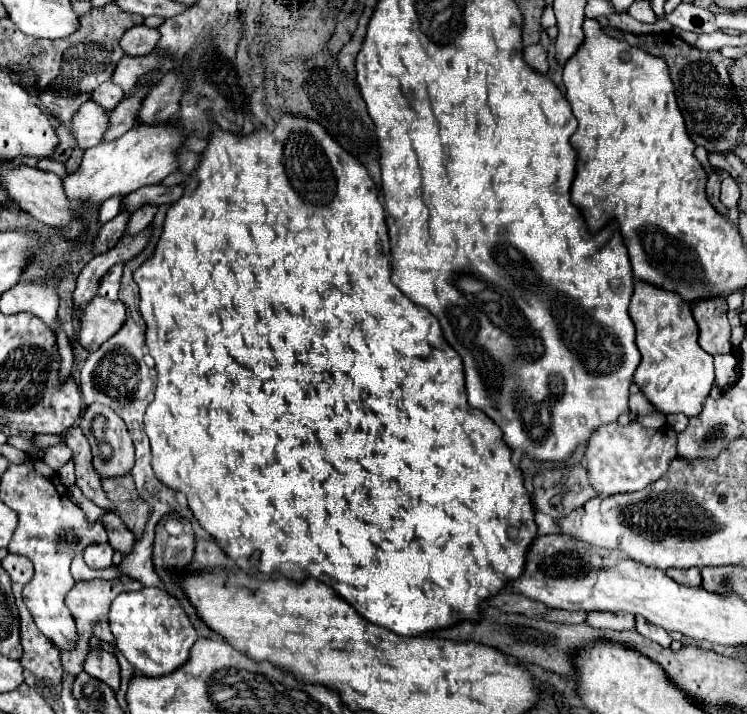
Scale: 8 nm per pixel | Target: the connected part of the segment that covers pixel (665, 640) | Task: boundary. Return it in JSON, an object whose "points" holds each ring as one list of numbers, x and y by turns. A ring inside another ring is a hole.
{"points":[[635,616,635,622,637,622,637,624,635,624,635,630,637,630,641,636,645,636,645,638,657,642,657,644,661,644,663,648,669,648,671,638,669,638,669,634,667,634,663,628,657,628,657,626,649,624,643,616]]}

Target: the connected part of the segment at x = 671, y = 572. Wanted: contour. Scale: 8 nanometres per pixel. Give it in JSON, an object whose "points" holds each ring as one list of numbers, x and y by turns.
{"points":[[669,568,667,576,673,578,675,582,679,582,679,584,685,584,685,586,693,586,693,588,701,586,701,572,697,568,687,568,687,570]]}

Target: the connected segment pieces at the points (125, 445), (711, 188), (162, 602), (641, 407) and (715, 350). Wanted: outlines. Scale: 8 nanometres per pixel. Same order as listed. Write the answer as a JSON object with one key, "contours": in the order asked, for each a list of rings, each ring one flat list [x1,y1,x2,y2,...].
{"contours":[[[91,404,85,410,85,414,81,416,79,426,91,444,93,468,99,472,101,478,119,478,119,476,127,476,131,472,133,460,135,460,133,442,125,428,125,422,111,408,105,408,101,404]],[[711,170,711,172,709,172,709,178,707,178,707,198,709,198,711,206,713,206,717,212,721,212,723,216,727,216,727,208,719,202,719,184,721,184,719,172,717,172,717,170]],[[143,588,139,592,119,594,111,604,109,622,115,636,115,646,137,672,151,678,167,676,181,668,197,640,197,630,179,600,161,588]],[[635,392,635,394,630,396,629,410,631,410,633,416,643,416,643,414,651,414,651,412,655,412,655,408,643,398,641,392]],[[725,298,697,302,691,306,691,312,699,328,699,346,711,356,731,354,731,326,727,320]]]}

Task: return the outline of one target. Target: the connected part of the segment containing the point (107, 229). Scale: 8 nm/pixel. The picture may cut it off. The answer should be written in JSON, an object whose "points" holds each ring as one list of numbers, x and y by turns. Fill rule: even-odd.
{"points":[[119,214,119,216,115,216,113,220,109,220,109,222,101,228,99,236,95,238,93,254,103,254,103,252,111,250,111,248,121,240,121,236,125,234,127,222,129,222,129,214]]}

